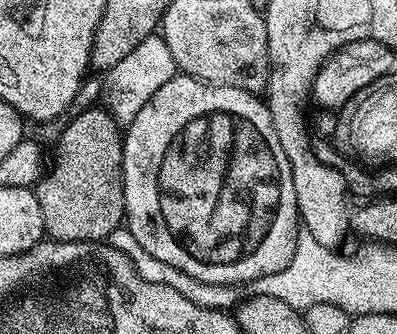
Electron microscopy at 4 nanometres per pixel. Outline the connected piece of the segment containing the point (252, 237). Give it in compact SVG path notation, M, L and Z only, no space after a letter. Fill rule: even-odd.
M175 74L148 102L144 102L144 110L132 118L125 129L122 142L122 181L124 182L124 202L126 214L125 227L152 254L152 258L160 258L160 262L168 262L168 266L176 266L176 270L184 270L192 278L200 278L200 282L213 284L233 284L259 280L262 276L276 274L292 262L292 254L296 250L296 242L300 231L300 217L296 202L296 186L292 182L292 166L288 166L288 158L284 158L284 146L280 146L280 138L276 138L276 130L272 126L270 110L265 99L255 93L245 92L239 88L229 88L223 84L206 84L195 80L193 76Z

